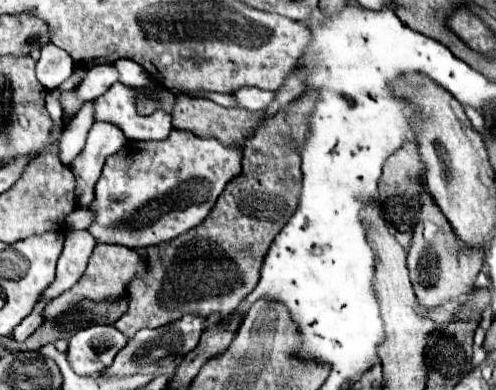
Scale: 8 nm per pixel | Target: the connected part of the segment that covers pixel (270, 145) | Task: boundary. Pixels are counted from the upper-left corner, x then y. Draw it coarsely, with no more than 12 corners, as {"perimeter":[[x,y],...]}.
{"perimeter":[[312,94],[176,96],[172,125],[242,150],[194,230],[146,248],[118,330],[226,314],[296,212]]}

